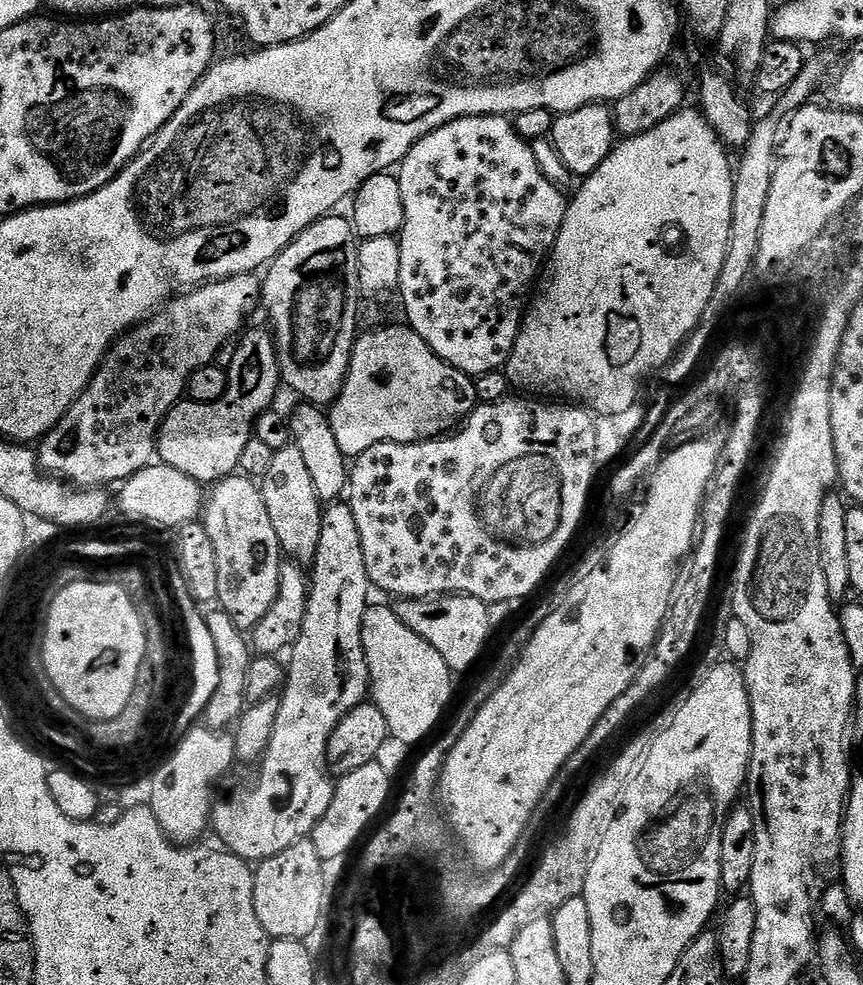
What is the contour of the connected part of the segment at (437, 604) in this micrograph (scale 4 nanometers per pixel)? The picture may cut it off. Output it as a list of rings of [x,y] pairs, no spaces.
[[[429,596],[426,600],[397,599],[394,607],[403,624],[410,626],[410,630],[414,630],[418,638],[430,642],[430,646],[434,646],[434,650],[442,654],[442,659],[446,661],[446,666],[453,674],[460,674],[467,668],[474,667],[479,662],[488,639],[494,633],[488,613],[489,605],[482,603],[478,598]]]

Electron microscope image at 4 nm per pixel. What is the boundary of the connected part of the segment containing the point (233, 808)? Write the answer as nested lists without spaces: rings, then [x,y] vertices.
[[[346,502],[329,503],[324,508],[324,513],[322,514],[322,534],[318,537],[316,557],[312,559],[310,565],[308,609],[306,610],[306,618],[302,622],[302,634],[296,639],[295,644],[290,649],[292,661],[287,661],[286,679],[282,685],[282,691],[279,693],[278,722],[274,722],[274,734],[270,734],[270,742],[266,746],[264,755],[258,761],[260,773],[256,776],[256,785],[245,796],[240,796],[237,800],[217,799],[212,805],[211,831],[213,833],[216,831],[217,838],[221,840],[219,843],[227,851],[233,852],[240,860],[259,862],[270,858],[274,854],[282,854],[282,850],[286,850],[286,846],[294,846],[294,842],[311,837],[312,831],[315,830],[322,818],[322,814],[326,814],[326,810],[330,810],[330,802],[334,798],[336,786],[332,773],[328,771],[328,743],[338,726],[338,722],[342,722],[342,718],[346,718],[346,714],[350,714],[350,710],[354,710],[359,704],[365,703],[370,696],[368,663],[366,662],[364,647],[362,646],[362,618],[370,606],[368,592],[370,593],[370,585],[368,583],[368,575],[366,574],[366,554],[362,554],[362,534],[358,534],[358,522],[354,522],[354,510]]]

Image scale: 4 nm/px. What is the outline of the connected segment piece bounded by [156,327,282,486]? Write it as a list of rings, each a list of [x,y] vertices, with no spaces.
[[[256,328],[253,332],[243,333],[244,341],[236,348],[232,356],[232,365],[227,365],[228,389],[218,402],[199,404],[187,398],[181,399],[166,414],[160,424],[160,432],[156,435],[156,456],[159,463],[170,466],[174,470],[182,470],[190,478],[194,478],[201,486],[211,486],[219,480],[233,475],[240,467],[242,450],[246,442],[254,439],[256,420],[263,412],[269,411],[276,400],[276,391],[282,388],[280,379],[280,359],[276,353],[276,341],[269,329]]]

